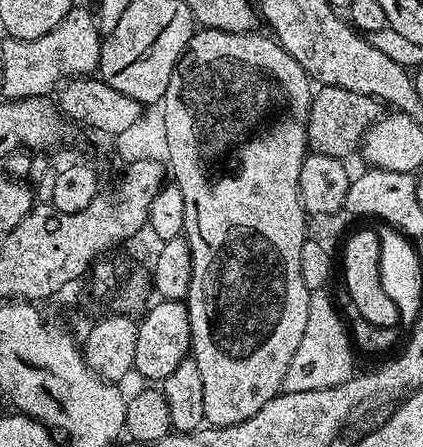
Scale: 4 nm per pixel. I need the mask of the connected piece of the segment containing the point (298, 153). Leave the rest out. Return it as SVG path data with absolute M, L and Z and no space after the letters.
M205 27L197 30L184 50L184 56L178 61L174 73L170 77L170 85L166 85L166 93L162 102L166 111L166 136L169 142L169 157L166 167L176 174L174 185L182 189L182 202L186 204L183 238L190 245L192 258L192 276L186 306L190 317L192 333L192 349L190 358L202 372L202 401L206 404L205 424L214 427L238 425L266 401L281 394L286 369L290 361L294 361L294 352L302 341L302 333L306 333L306 313L308 312L309 290L306 281L302 281L302 245L306 234L306 212L300 200L298 189L298 173L302 173L302 161L309 154L308 146L308 110L314 94L313 84L308 74L290 57L285 47L280 46L275 38L267 34L254 35L251 30L246 32L220 32L218 29Z

